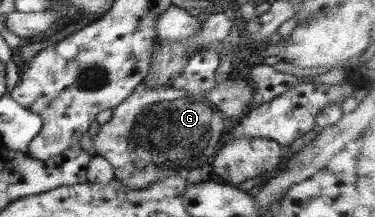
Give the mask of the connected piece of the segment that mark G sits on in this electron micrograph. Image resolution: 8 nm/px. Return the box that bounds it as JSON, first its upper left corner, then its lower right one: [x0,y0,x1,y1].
[92,83,227,190]

